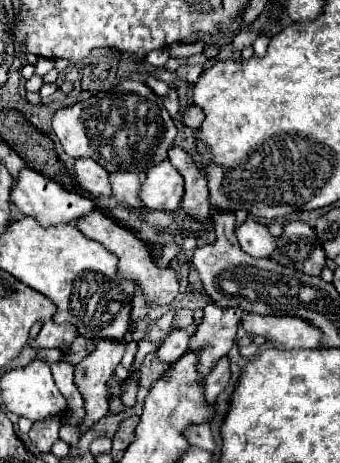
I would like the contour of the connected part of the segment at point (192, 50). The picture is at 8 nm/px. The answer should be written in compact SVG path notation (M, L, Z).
M202 40L200 42L194 42L194 44L174 44L174 46L170 46L170 56L172 58L186 60L192 54L198 54L202 50L204 50L204 42Z

